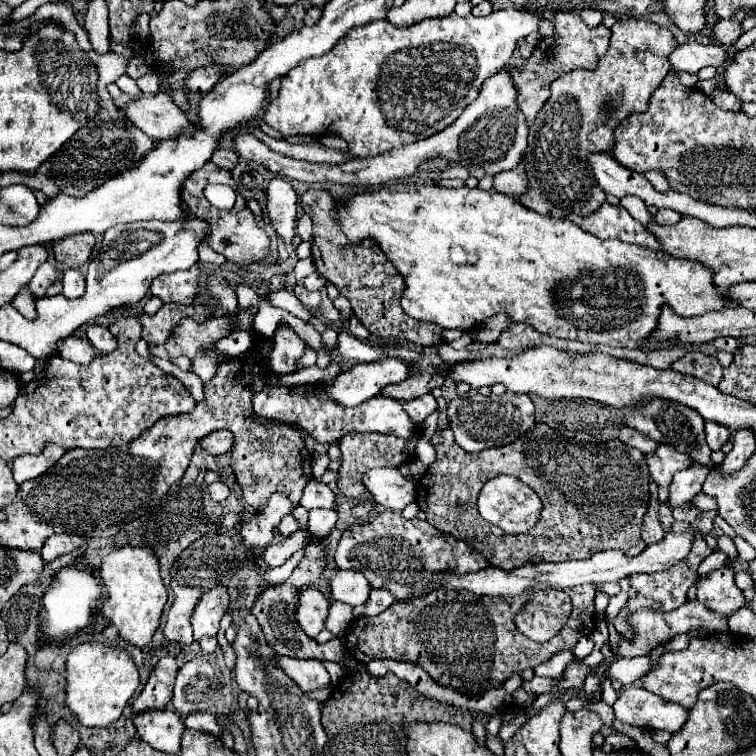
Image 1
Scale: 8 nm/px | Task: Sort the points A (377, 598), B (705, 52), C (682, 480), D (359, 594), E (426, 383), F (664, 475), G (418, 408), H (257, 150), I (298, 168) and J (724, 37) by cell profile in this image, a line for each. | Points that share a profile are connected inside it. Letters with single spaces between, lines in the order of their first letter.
A
B
C
D
E
F
G
H I
J

